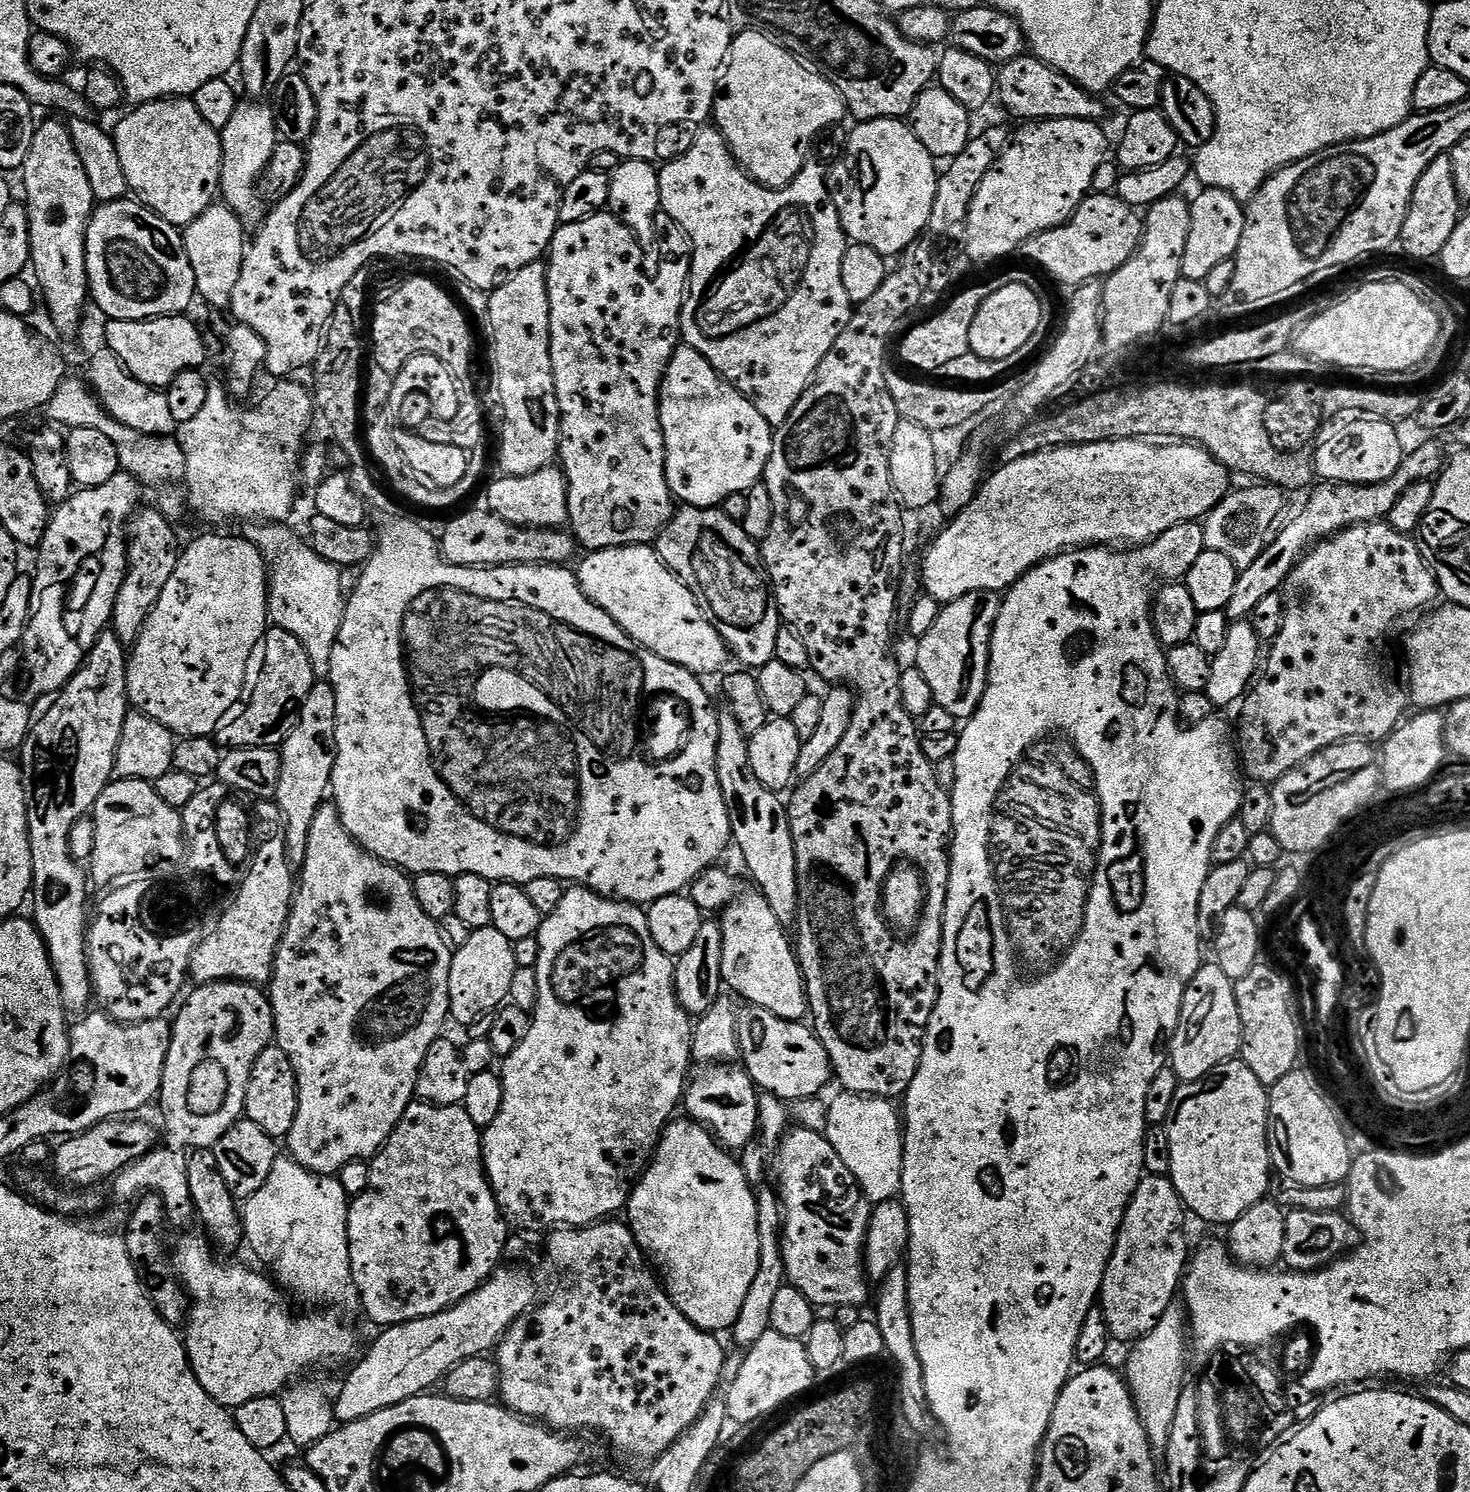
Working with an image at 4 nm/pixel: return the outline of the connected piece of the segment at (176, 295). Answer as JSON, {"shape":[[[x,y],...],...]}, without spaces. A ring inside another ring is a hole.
{"shape":[[[135,198],[99,205],[92,213],[86,234],[86,270],[91,303],[97,304],[108,320],[152,320],[155,316],[187,313],[197,299],[196,279],[186,254],[181,229],[175,228]]]}

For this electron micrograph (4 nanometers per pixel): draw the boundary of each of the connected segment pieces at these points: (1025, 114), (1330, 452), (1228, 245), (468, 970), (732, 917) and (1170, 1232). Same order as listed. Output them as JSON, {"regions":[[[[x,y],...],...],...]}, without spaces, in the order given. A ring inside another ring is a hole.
{"regions":[[[[1025,54],[999,65],[996,73],[996,96],[1004,108],[1020,122],[1038,120],[1095,120],[1103,121],[1104,104],[1099,95],[1078,86],[1066,74],[1054,70],[1036,56]]],[[[1352,418],[1329,440],[1319,441],[1320,449],[1314,456],[1314,472],[1321,481],[1333,484],[1377,484],[1388,480],[1404,461],[1406,448],[1400,445],[1395,423],[1379,418]]],[[[1204,188],[1196,197],[1190,200],[1190,238],[1186,238],[1186,254],[1182,254],[1181,277],[1186,280],[1202,280],[1214,266],[1221,262],[1233,259],[1238,250],[1238,242],[1242,242],[1242,230],[1244,229],[1244,209],[1245,205],[1239,200],[1235,200],[1226,190],[1214,190]]],[[[494,927],[469,931],[466,946],[455,949],[450,966],[451,1019],[461,1026],[475,1024],[481,1016],[495,1013],[508,1000],[510,982],[514,982],[517,967],[514,962],[513,941],[506,934],[498,934]]],[[[751,890],[737,895],[736,899],[724,909],[719,917],[720,929],[724,945],[722,946],[723,983],[728,984],[749,1005],[770,1010],[770,1014],[778,1014],[778,1018],[803,1021],[809,1015],[808,988],[804,985],[804,973],[800,970],[800,961],[796,959],[793,941],[786,933],[785,925],[774,918],[774,910],[770,910],[770,902],[761,896],[759,891]]],[[[1145,1175],[1141,1179],[1124,1212],[1098,1297],[1098,1307],[1106,1314],[1108,1334],[1113,1341],[1135,1342],[1150,1334],[1177,1299],[1190,1263],[1184,1216],[1184,1203],[1168,1176]]]]}

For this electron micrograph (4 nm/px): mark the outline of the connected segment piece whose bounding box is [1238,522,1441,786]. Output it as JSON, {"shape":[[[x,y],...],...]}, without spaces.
{"shape":[[[1387,522],[1374,524],[1359,524],[1353,528],[1347,528],[1337,536],[1330,536],[1327,540],[1320,541],[1311,550],[1301,556],[1298,563],[1293,566],[1292,573],[1284,581],[1282,589],[1284,597],[1284,621],[1278,638],[1271,641],[1272,653],[1267,653],[1266,667],[1259,673],[1254,687],[1245,695],[1240,708],[1240,728],[1238,724],[1238,756],[1242,761],[1242,772],[1249,781],[1257,784],[1273,785],[1283,778],[1290,770],[1297,768],[1299,764],[1305,764],[1314,754],[1318,754],[1326,746],[1334,746],[1343,740],[1366,740],[1369,742],[1383,742],[1392,735],[1392,731],[1405,719],[1404,711],[1410,708],[1410,696],[1402,690],[1384,673],[1384,664],[1380,661],[1380,643],[1388,636],[1388,631],[1395,626],[1396,620],[1408,616],[1411,612],[1423,613],[1431,609],[1437,603],[1441,595],[1436,576],[1424,559],[1421,545],[1407,532],[1394,530]]]}

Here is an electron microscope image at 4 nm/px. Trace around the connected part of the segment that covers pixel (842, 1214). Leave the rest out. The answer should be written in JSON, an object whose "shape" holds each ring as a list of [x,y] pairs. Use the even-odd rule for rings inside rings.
{"shape":[[[796,1128],[785,1132],[780,1151],[780,1188],[784,1230],[780,1238],[787,1283],[802,1290],[817,1309],[869,1303],[869,1277],[864,1270],[864,1243],[872,1221],[873,1203],[864,1196],[823,1131]]]}

